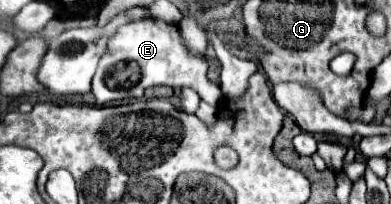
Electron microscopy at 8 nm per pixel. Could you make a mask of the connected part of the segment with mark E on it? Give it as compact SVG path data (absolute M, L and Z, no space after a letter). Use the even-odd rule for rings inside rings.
M143 18L135 24L119 28L119 32L111 38L111 44L107 46L107 52L103 54L93 78L91 92L95 94L97 104L107 104L115 100L141 98L143 92L153 86L171 86L175 90L194 88L207 103L217 106L223 95L220 86L208 80L207 68L207 58L187 50L183 44L179 24Z

